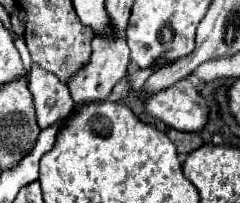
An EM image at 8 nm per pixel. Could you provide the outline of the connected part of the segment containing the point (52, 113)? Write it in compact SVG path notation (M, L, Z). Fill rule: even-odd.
M32 65L28 81L30 81L30 93L34 97L36 119L42 129L70 115L70 111L74 109L74 101L66 85L58 81L54 73L46 73L42 67Z

